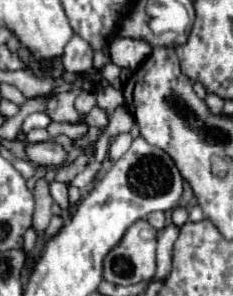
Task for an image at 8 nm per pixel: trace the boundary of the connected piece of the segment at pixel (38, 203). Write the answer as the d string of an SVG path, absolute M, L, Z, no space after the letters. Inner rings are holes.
M39 179L35 185L35 215L33 215L33 229L37 231L37 237L41 241L47 241L45 229L51 221L51 195L49 195L49 183L45 179Z

